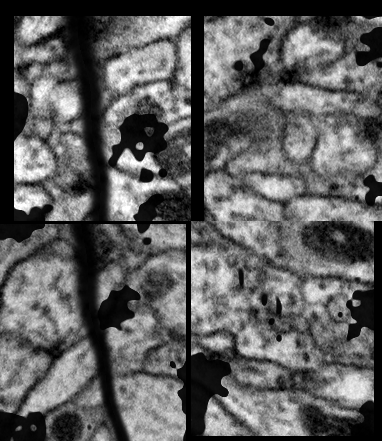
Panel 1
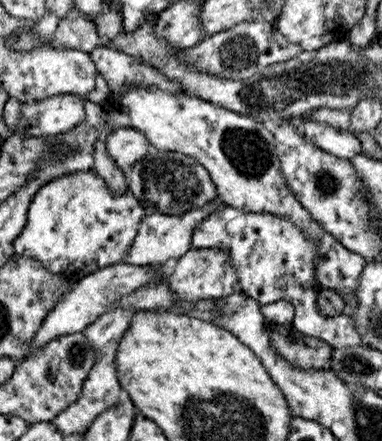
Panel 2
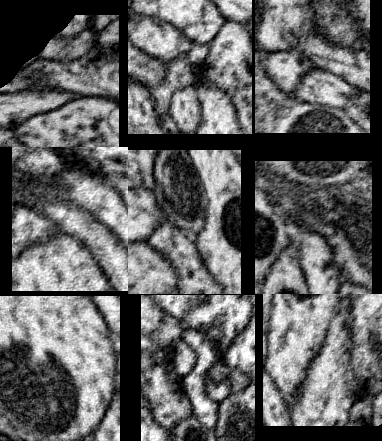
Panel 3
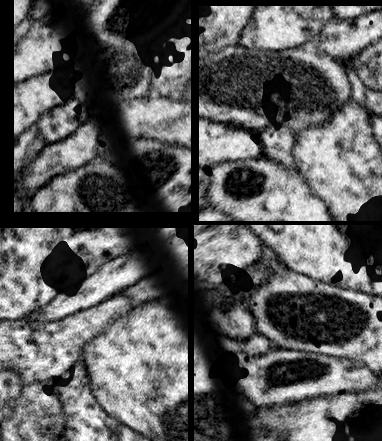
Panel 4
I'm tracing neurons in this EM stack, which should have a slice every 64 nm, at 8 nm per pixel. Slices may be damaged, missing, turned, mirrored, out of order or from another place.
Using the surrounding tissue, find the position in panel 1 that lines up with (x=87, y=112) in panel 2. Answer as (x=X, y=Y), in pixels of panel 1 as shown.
(x=55, y=198)

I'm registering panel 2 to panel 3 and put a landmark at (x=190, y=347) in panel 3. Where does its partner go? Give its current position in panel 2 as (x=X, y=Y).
(x=275, y=303)

